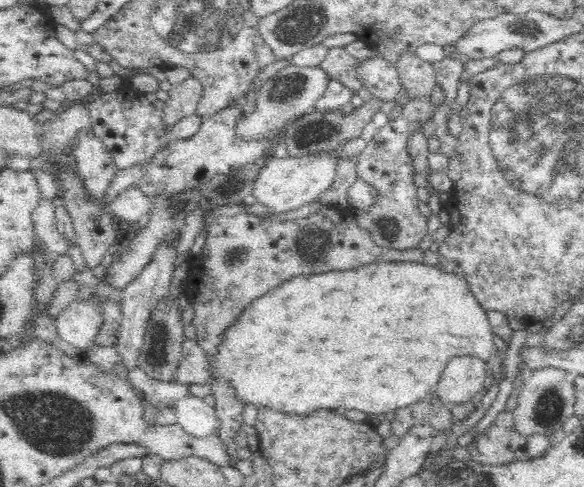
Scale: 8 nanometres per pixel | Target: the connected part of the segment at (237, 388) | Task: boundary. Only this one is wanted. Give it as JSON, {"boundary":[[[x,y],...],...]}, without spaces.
{"boundary":[[[383,262],[372,263],[357,270],[331,270],[323,274],[311,274],[311,276],[295,276],[289,278],[279,286],[272,288],[265,294],[254,298],[219,334],[219,342],[214,353],[207,354],[206,367],[208,370],[209,383],[224,386],[232,392],[232,396],[241,406],[263,406],[263,409],[271,408],[275,412],[283,414],[297,414],[307,416],[319,408],[349,408],[349,410],[365,410],[369,414],[376,414],[380,418],[385,413],[396,411],[401,406],[416,403],[431,391],[431,388],[439,382],[439,372],[443,370],[447,358],[451,354],[471,354],[489,360],[494,356],[502,356],[493,342],[493,333],[489,329],[484,309],[479,306],[467,292],[466,282],[461,275],[449,275],[441,271],[438,266],[428,266],[424,263],[415,262]]]}

